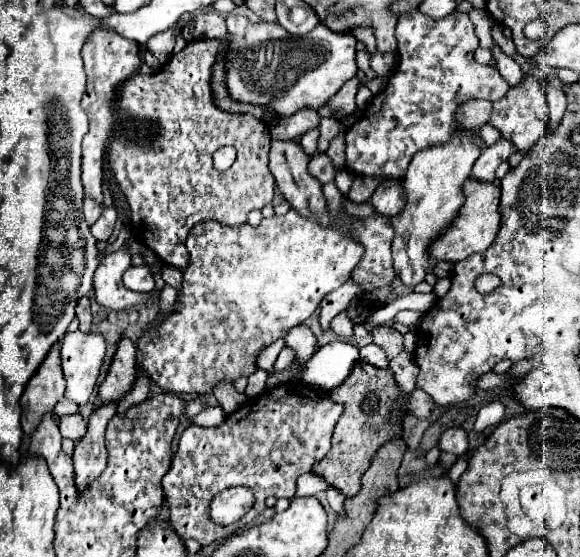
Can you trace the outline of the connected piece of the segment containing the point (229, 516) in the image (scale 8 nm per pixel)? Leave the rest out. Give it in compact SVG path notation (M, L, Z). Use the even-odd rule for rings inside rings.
M228 487L220 491L216 499L212 499L210 519L222 525L236 523L252 509L252 503L254 503L254 495L252 491L248 491L248 487Z

